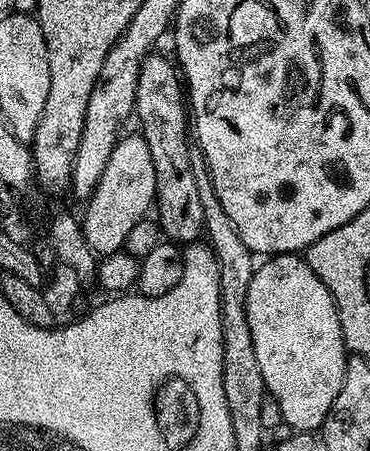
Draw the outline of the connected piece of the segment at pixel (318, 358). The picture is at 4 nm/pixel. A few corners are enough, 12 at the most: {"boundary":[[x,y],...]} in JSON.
{"boundary":[[300,254],[256,264],[246,313],[284,426],[343,385],[337,306]]}

